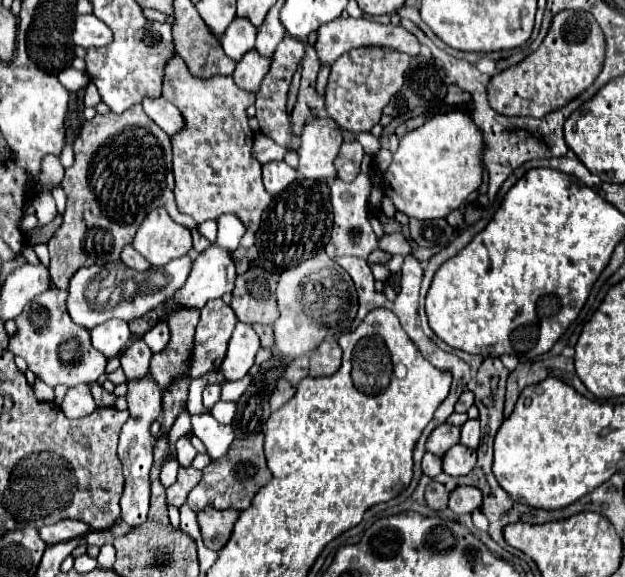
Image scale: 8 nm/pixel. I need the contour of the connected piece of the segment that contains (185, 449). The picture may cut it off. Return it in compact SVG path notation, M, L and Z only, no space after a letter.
M180 438L180 440L176 442L176 454L178 454L180 466L190 466L192 460L194 460L194 456L196 456L198 452L196 452L196 448L192 446L192 442L190 442L188 438Z

